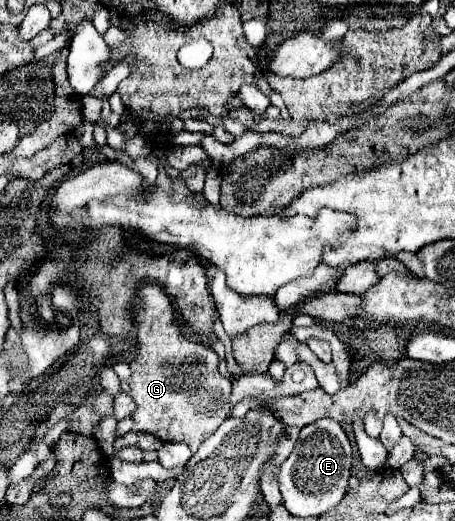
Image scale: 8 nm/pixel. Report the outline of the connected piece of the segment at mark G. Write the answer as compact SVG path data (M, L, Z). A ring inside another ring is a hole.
M143 285L133 311L139 323L139 355L129 365L129 395L135 401L131 431L153 433L161 441L183 441L191 453L197 453L205 435L231 415L231 381L217 371L219 357L211 347L183 337L175 325L171 301L159 285Z

